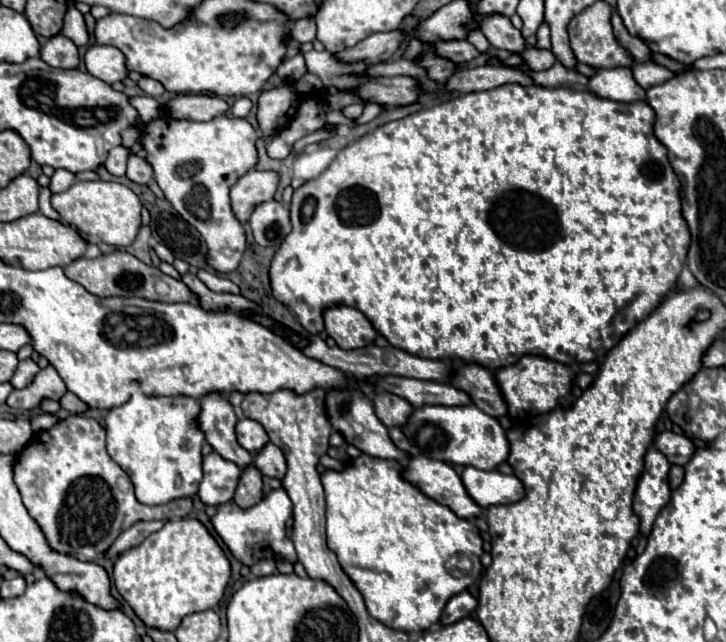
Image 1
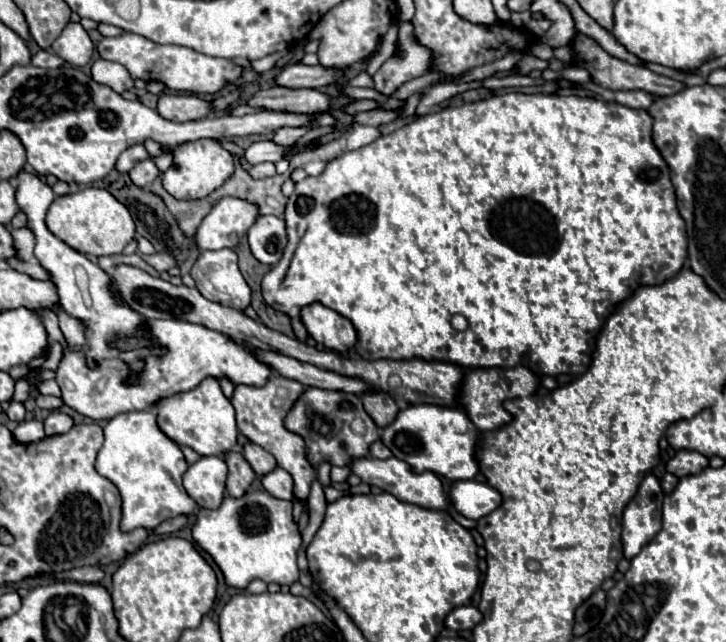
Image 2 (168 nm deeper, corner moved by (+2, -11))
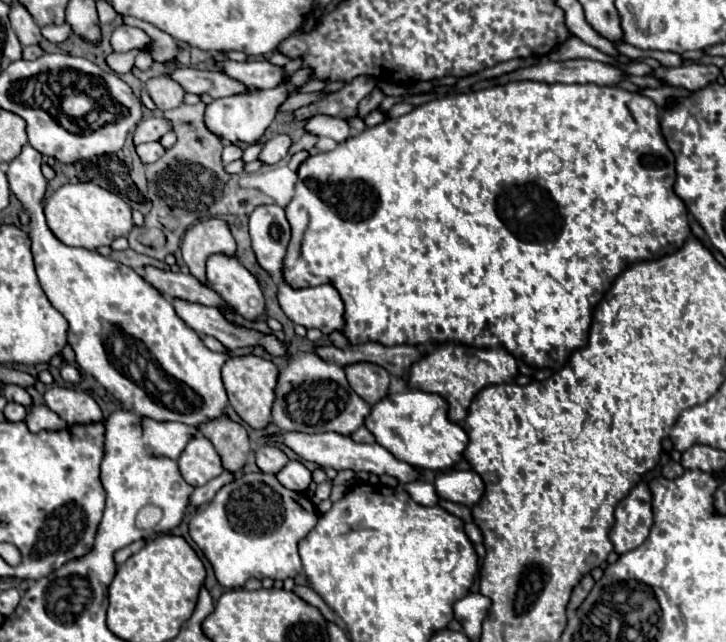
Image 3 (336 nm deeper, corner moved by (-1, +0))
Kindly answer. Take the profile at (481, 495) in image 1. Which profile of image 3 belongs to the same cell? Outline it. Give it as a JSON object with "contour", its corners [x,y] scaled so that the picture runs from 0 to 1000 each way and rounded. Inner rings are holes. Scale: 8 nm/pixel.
{"contour":[[[650,732],[609,735],[598,748],[598,760],[609,779],[620,779],[639,788],[653,788],[667,769],[667,751]]]}

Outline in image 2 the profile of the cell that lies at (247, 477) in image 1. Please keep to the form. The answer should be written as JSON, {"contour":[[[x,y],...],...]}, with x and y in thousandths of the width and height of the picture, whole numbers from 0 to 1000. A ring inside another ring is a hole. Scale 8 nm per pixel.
{"contour":[[[315,702],[310,709],[313,727],[315,727],[315,743],[313,743],[313,768],[324,777],[329,777],[329,771],[337,771],[340,762],[346,759],[346,752],[351,749],[351,734],[346,731],[346,724],[335,715],[332,706],[326,702]]]}

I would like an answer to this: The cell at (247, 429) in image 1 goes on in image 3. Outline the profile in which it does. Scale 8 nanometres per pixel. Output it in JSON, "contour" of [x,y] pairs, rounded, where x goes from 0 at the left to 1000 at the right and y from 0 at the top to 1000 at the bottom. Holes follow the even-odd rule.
{"contour":[[[355,695],[350,704],[353,704],[353,723],[361,735],[383,738],[397,723],[397,710],[383,695]]]}

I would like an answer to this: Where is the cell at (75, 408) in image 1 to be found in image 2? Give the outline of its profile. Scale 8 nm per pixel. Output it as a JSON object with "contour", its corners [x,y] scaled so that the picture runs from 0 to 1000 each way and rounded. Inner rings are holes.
{"contour":[[[48,615],[48,628],[56,634],[56,637],[65,637],[65,640],[79,640],[84,637],[87,631],[87,621],[84,618],[62,618],[62,615]]]}

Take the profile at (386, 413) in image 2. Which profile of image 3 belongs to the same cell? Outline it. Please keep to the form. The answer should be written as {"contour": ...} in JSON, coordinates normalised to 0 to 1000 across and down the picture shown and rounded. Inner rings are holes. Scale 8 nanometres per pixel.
{"contour":[[[490,564],[474,570],[474,579],[485,607],[510,632],[534,614],[537,583],[526,570],[510,564]]]}

